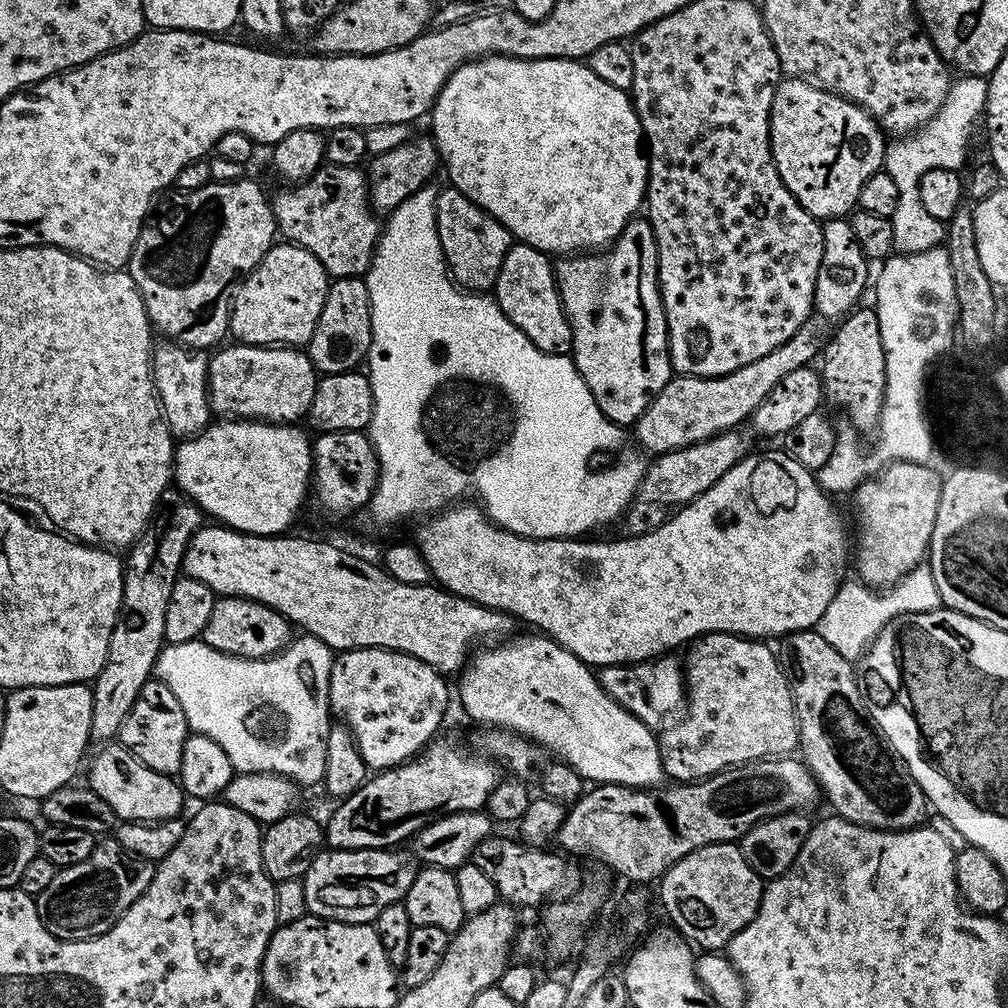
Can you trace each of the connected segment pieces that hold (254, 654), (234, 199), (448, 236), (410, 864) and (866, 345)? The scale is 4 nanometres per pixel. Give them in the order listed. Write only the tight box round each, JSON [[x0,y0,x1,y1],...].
[[202,598,293,660],[130,182,278,350],[434,186,514,289],[303,850,422,922],[822,309,890,428]]

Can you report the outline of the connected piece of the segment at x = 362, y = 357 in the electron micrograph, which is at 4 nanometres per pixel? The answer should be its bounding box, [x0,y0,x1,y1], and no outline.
[306,278,372,376]

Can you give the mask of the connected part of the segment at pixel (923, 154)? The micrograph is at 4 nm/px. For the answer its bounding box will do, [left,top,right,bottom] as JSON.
[886,75,988,256]

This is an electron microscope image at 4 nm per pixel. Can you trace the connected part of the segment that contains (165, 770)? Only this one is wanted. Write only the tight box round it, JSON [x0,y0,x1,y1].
[118,682,190,778]

